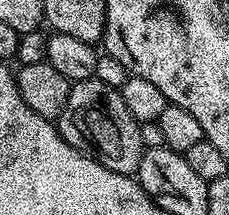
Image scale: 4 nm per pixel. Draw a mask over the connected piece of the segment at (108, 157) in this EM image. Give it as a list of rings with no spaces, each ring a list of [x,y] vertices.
[[[96,77],[73,83],[67,105],[63,105],[63,113],[55,120],[55,126],[67,145],[99,161],[99,165],[120,175],[136,176],[143,150],[141,124],[131,117],[118,88],[103,85]]]

